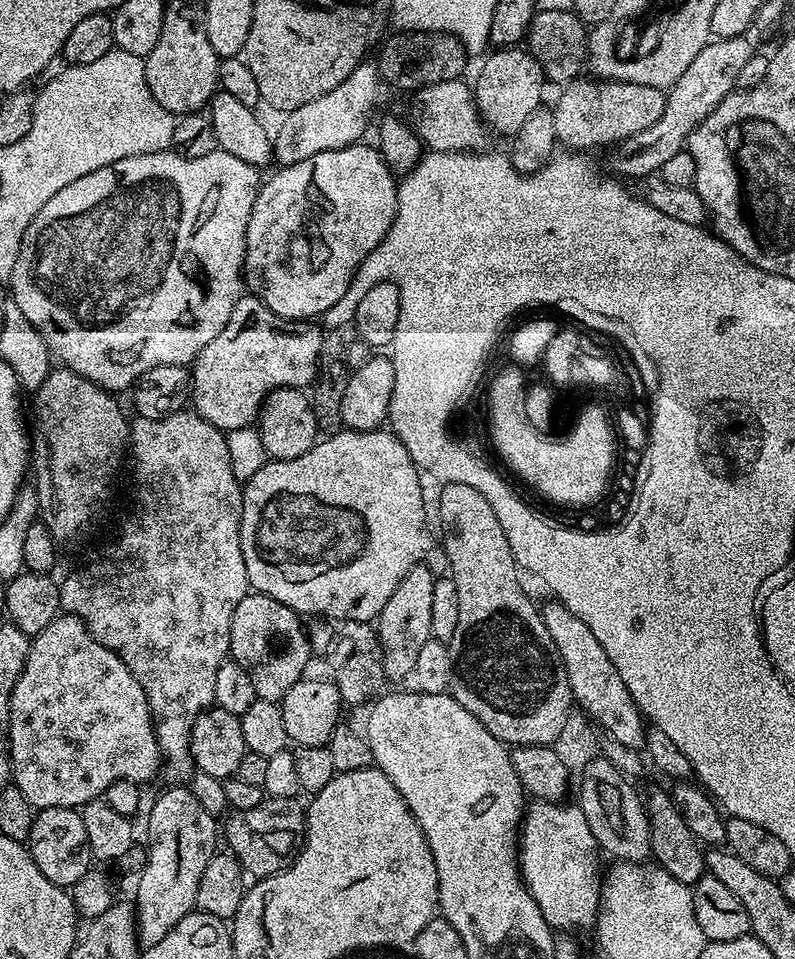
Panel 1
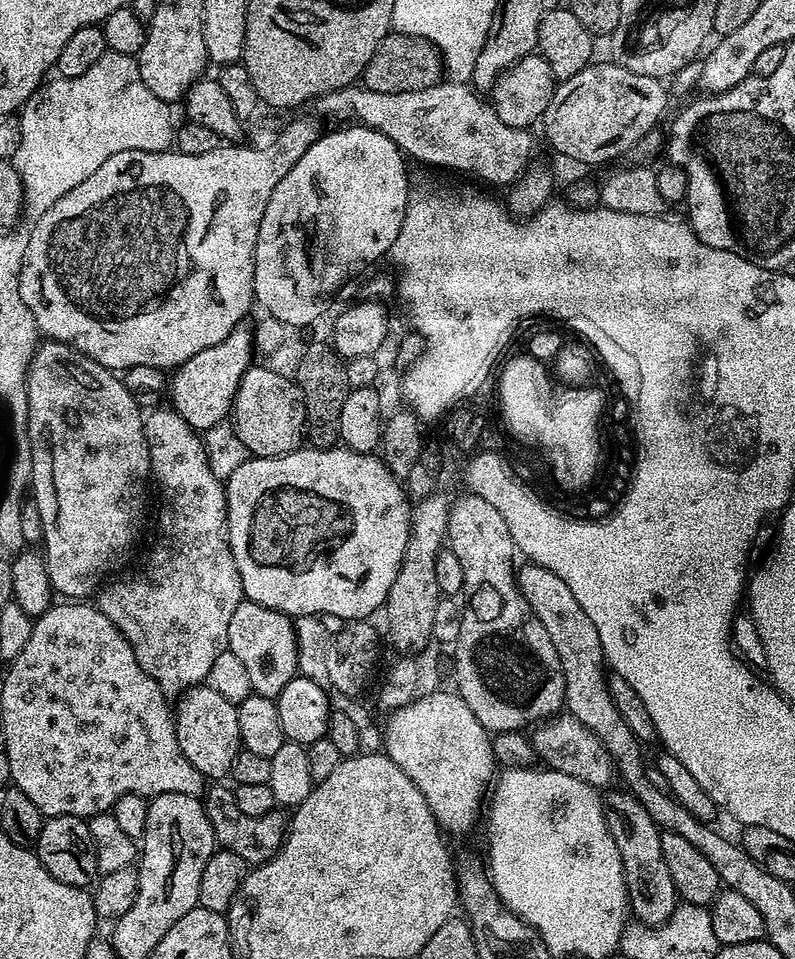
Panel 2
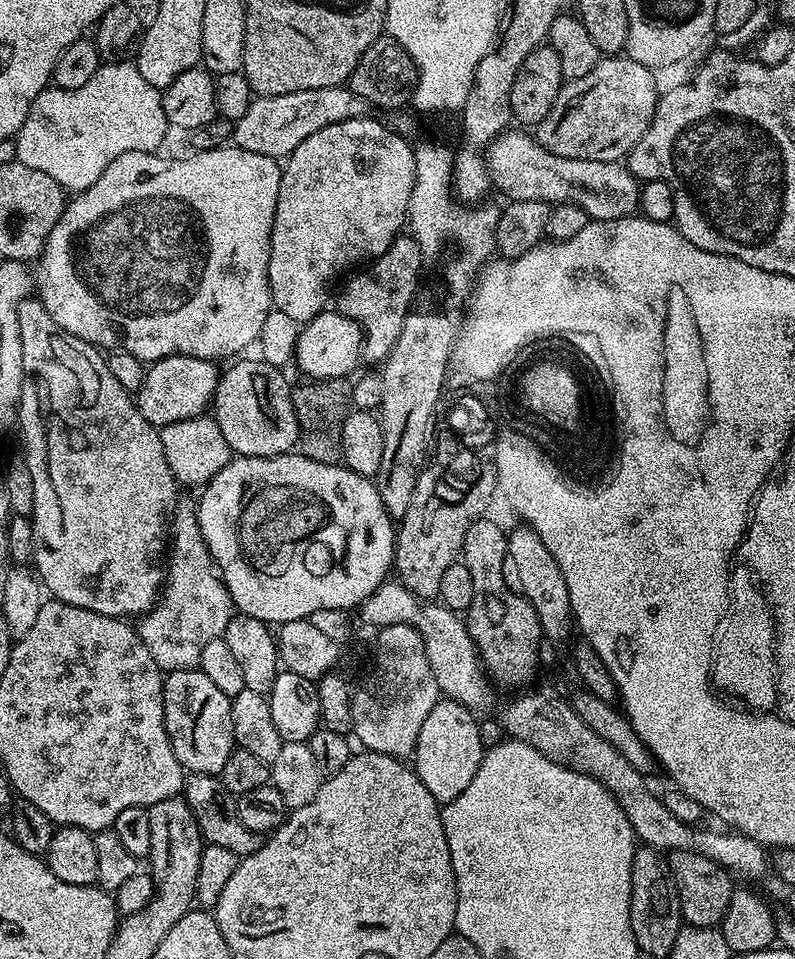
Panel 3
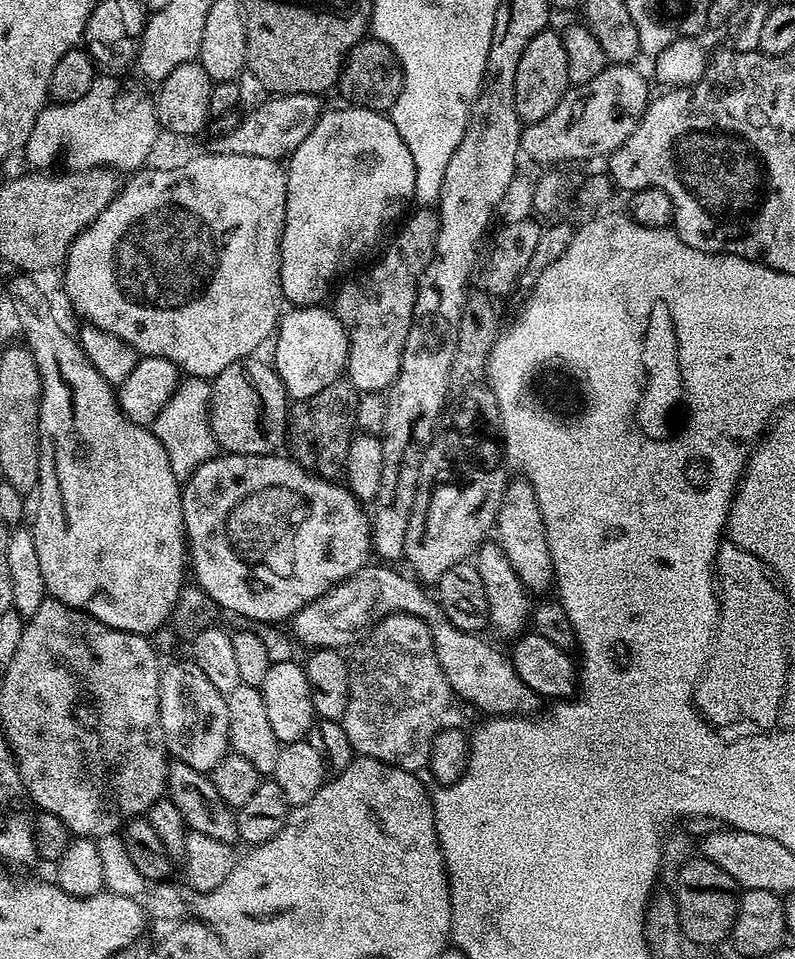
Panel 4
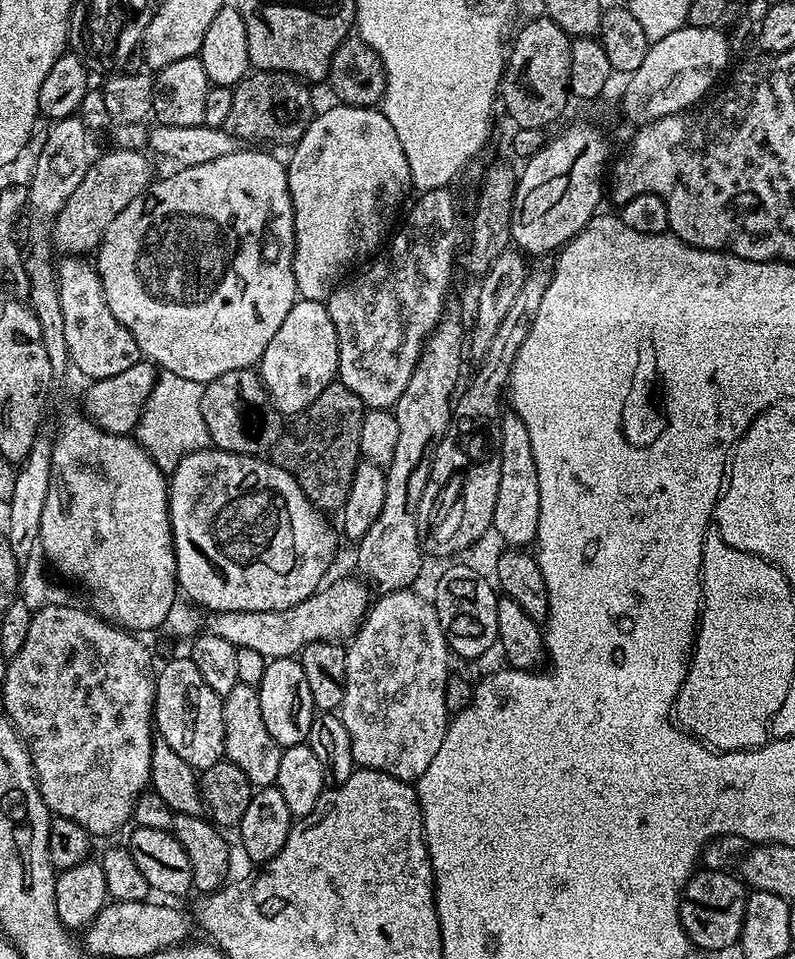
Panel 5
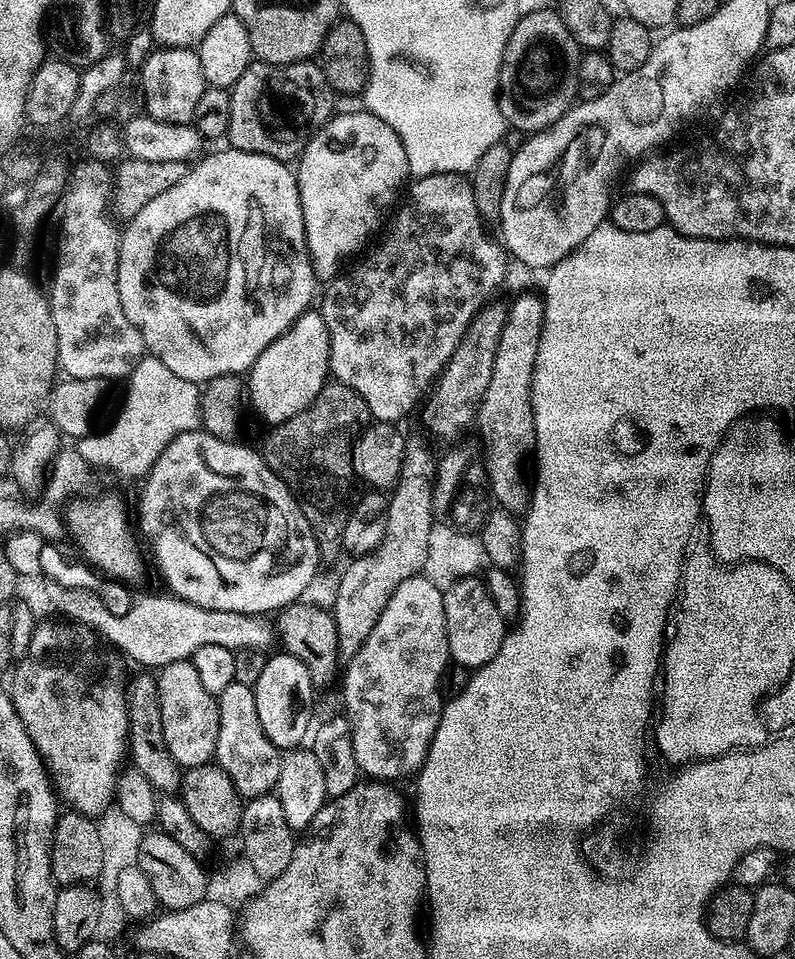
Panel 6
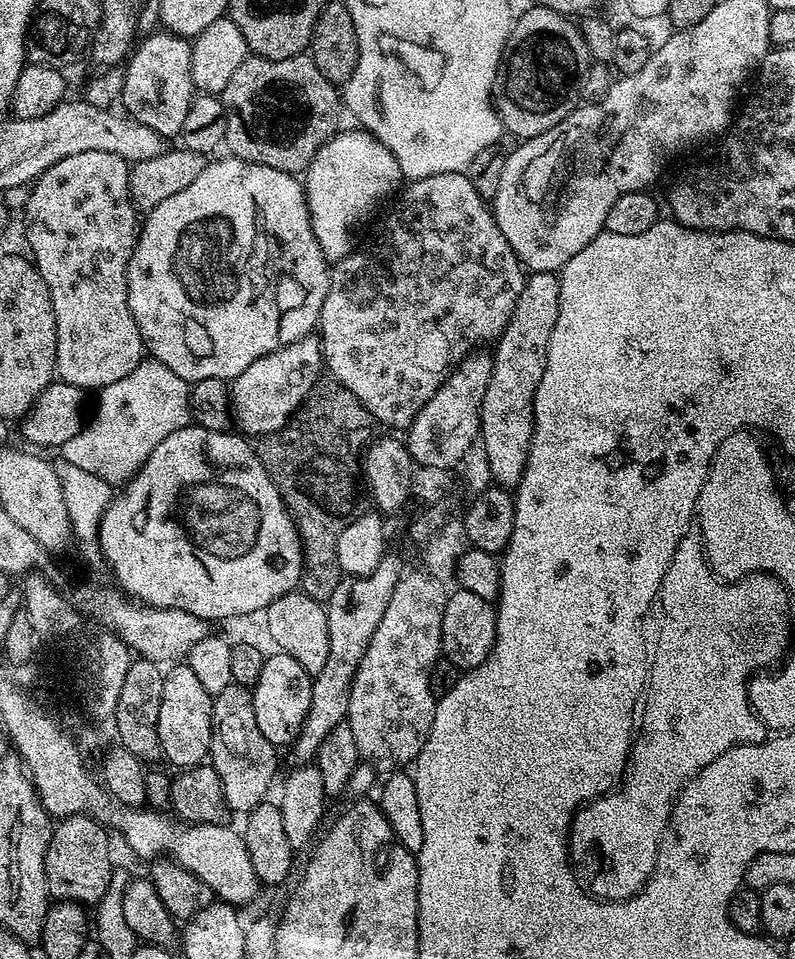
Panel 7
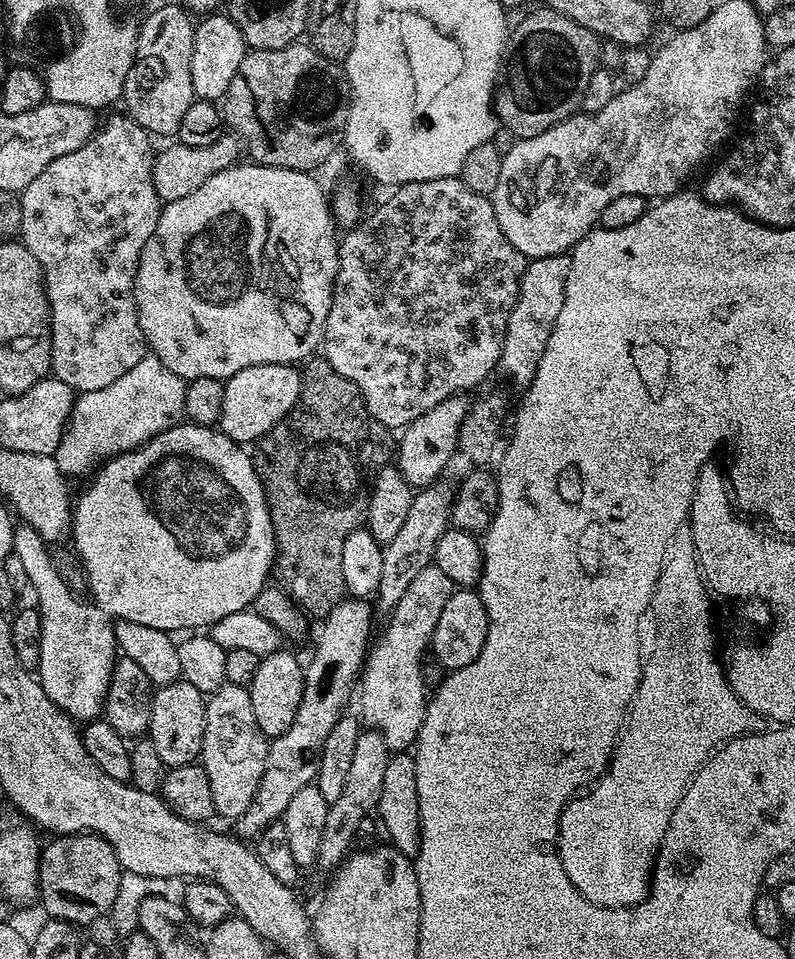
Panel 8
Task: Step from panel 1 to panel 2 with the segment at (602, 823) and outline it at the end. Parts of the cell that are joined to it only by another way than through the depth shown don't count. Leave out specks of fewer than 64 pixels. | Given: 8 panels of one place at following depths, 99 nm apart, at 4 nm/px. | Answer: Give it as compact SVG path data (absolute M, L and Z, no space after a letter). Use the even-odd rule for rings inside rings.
M624 790L612 791L603 793L602 803L608 829L614 838L614 846L618 846L618 858L622 858L628 907L639 923L648 928L656 928L659 924L667 922L678 903L674 878L670 878L666 858L662 858L661 829L651 820L635 797Z

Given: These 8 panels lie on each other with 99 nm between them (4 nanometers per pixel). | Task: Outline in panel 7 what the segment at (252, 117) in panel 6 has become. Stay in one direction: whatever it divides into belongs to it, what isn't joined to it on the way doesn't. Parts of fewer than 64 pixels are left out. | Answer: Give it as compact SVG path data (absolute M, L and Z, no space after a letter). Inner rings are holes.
M301 54L286 59L266 59L249 55L240 66L240 76L230 77L222 93L226 134L224 144L237 160L252 164L270 165L272 169L293 174L303 173L322 145L339 129L342 98L337 85L332 84L309 55Z

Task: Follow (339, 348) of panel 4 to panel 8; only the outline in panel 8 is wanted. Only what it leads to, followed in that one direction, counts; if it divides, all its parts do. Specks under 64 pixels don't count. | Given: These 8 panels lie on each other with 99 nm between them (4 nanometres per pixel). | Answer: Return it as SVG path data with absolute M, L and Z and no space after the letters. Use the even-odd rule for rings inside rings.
M263 364L238 370L238 374L224 381L219 431L241 446L248 446L251 440L259 441L298 402L301 383L301 369L294 364Z

